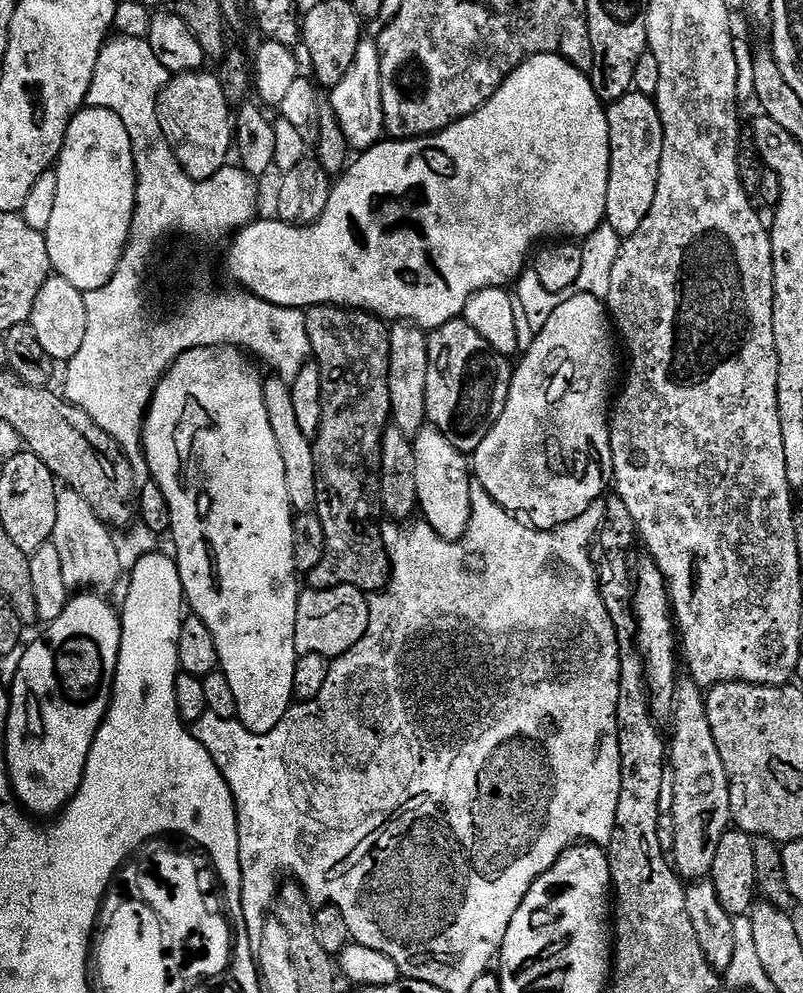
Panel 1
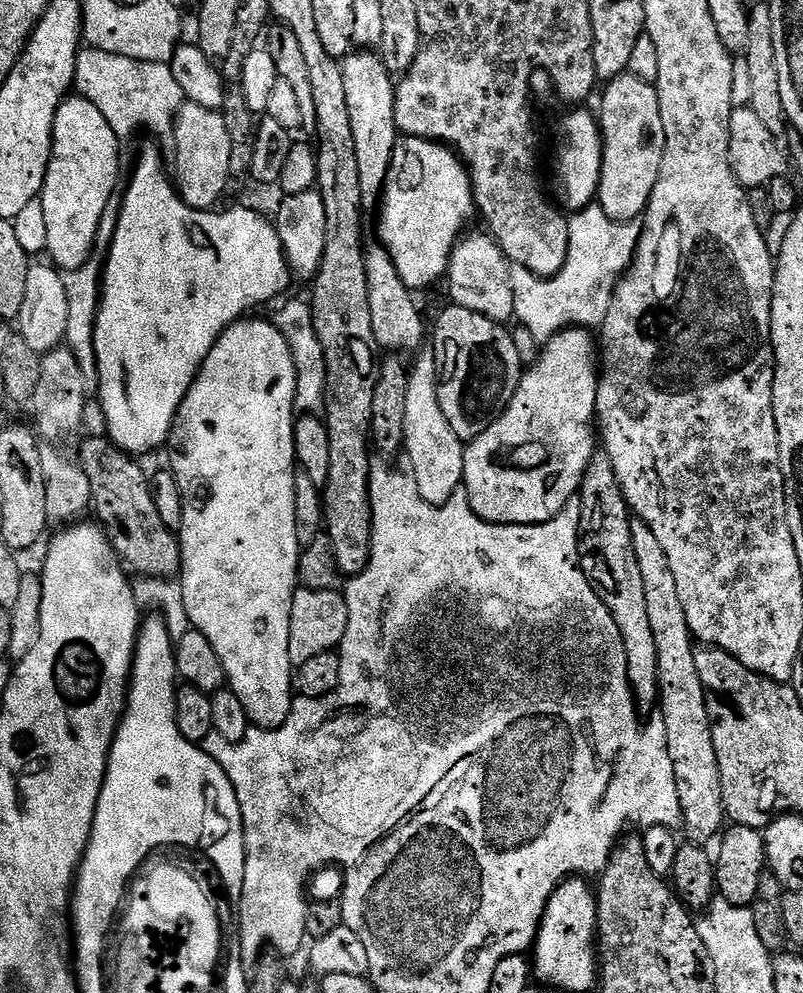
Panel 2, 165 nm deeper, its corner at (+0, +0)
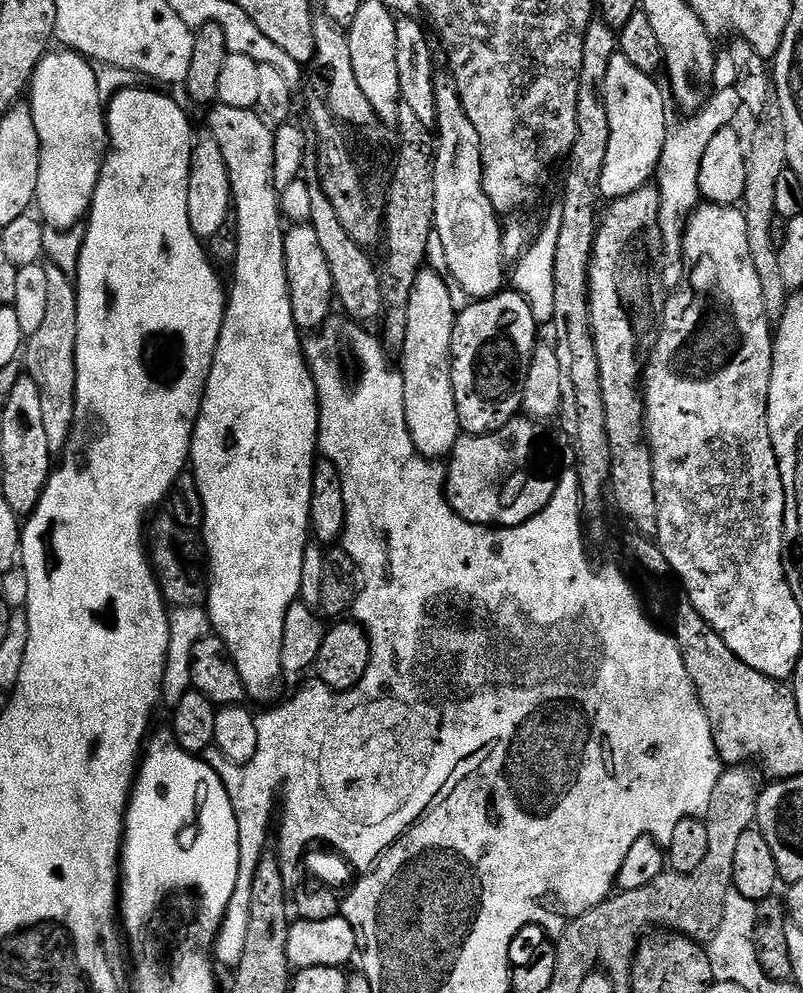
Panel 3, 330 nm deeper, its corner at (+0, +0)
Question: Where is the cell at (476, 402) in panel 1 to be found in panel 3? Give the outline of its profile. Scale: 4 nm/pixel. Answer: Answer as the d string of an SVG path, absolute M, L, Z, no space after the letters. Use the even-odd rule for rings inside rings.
M501 290L494 296L469 303L458 312L452 331L452 385L460 427L467 435L484 436L517 419L521 411L526 362L538 343L536 331L538 325L531 306L526 297L515 290Z

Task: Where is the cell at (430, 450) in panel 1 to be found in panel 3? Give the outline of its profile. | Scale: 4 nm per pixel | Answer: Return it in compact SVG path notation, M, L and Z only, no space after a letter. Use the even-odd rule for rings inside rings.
M421 270L406 310L406 342L399 367L404 373L406 422L421 456L444 458L462 435L452 385L452 331L457 310L451 305L449 281L436 272ZM444 279L444 280L443 280Z

